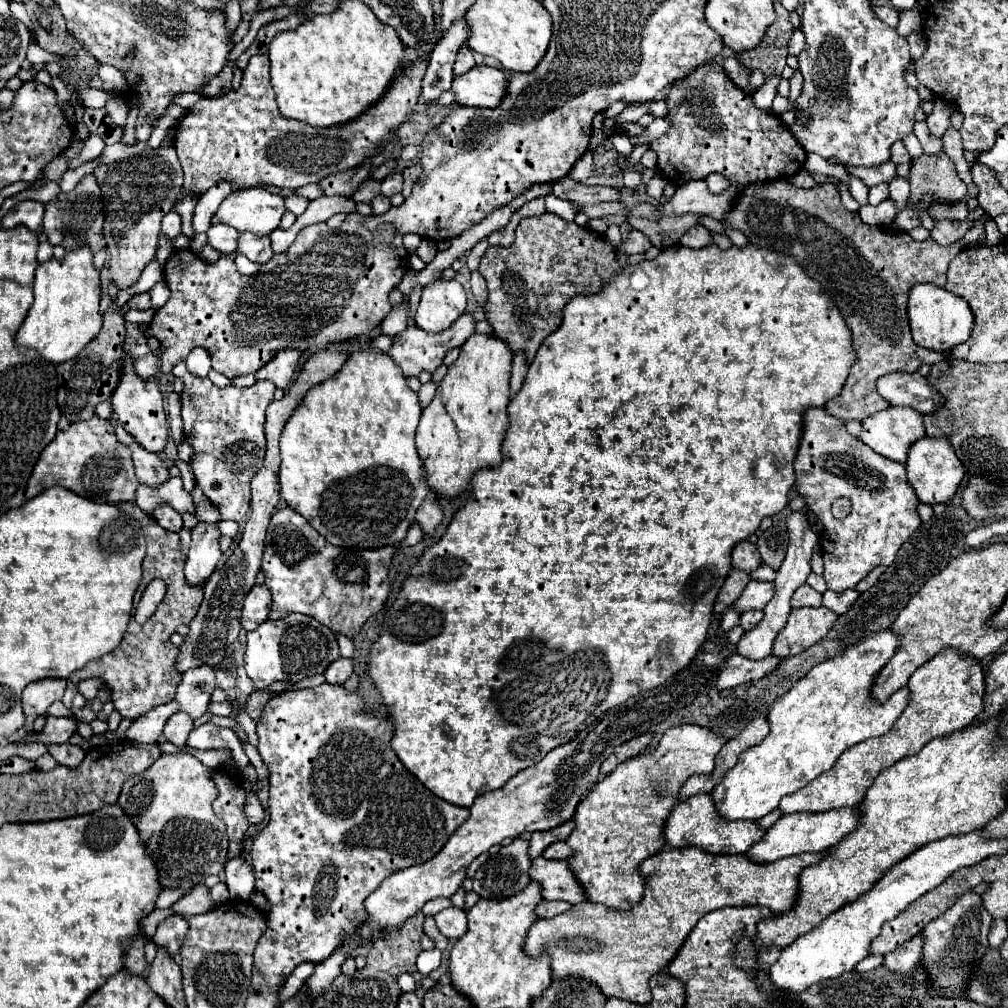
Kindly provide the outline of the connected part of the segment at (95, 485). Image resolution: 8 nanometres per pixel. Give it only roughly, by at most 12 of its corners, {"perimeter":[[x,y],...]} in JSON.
{"perimeter":[[108,420],[58,432],[26,486],[134,502],[130,452]]}

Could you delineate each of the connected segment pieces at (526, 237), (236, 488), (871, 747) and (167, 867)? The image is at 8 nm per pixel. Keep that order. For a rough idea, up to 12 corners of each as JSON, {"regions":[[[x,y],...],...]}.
{"regions":[[[550,212],[478,270],[492,330],[530,360],[572,296],[622,272],[600,234]],[[184,382],[196,486],[242,522],[262,468],[276,386]],[[946,648],[910,676],[890,732],[778,810],[858,806],[884,768],[982,712],[984,672]],[[162,754],[124,782],[162,890],[224,870],[210,770]]]}

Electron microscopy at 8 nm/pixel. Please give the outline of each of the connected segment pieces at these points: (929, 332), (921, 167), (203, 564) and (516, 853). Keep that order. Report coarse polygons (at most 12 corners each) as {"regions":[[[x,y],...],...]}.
{"regions":[[[934,284],[908,298],[912,338],[946,352],[970,338],[968,302]],[[946,154],[912,162],[908,206],[930,194],[956,206],[966,186]],[[198,522],[184,568],[190,584],[208,580],[222,556],[218,524]],[[528,842],[492,852],[474,892],[504,900],[530,884]]]}

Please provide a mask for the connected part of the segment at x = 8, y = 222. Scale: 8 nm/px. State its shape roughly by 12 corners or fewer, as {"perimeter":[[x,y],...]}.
{"perimeter":[[24,200],[8,210],[2,228],[22,224],[32,232],[42,226],[44,204]]}

